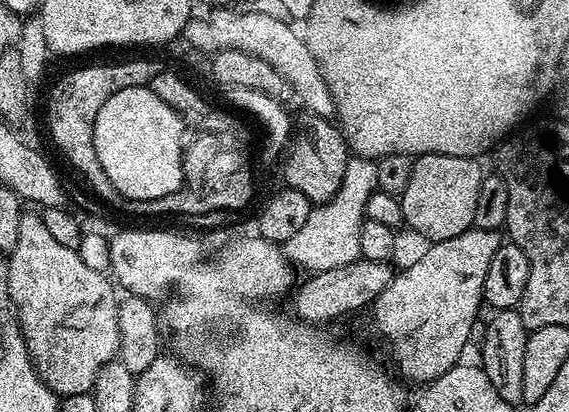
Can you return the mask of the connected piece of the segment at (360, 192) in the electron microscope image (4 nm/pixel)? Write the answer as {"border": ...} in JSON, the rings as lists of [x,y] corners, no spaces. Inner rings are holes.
{"border":[[[347,159],[344,178],[340,182],[340,190],[336,190],[336,194],[332,194],[332,198],[328,202],[311,207],[308,218],[304,221],[304,227],[297,234],[292,234],[292,238],[288,238],[284,251],[286,259],[290,261],[291,265],[297,266],[299,269],[301,269],[300,267],[307,268],[307,273],[313,274],[326,272],[336,266],[348,266],[352,261],[359,259],[362,254],[360,250],[360,230],[366,220],[366,202],[377,187],[376,163],[373,159]]]}

